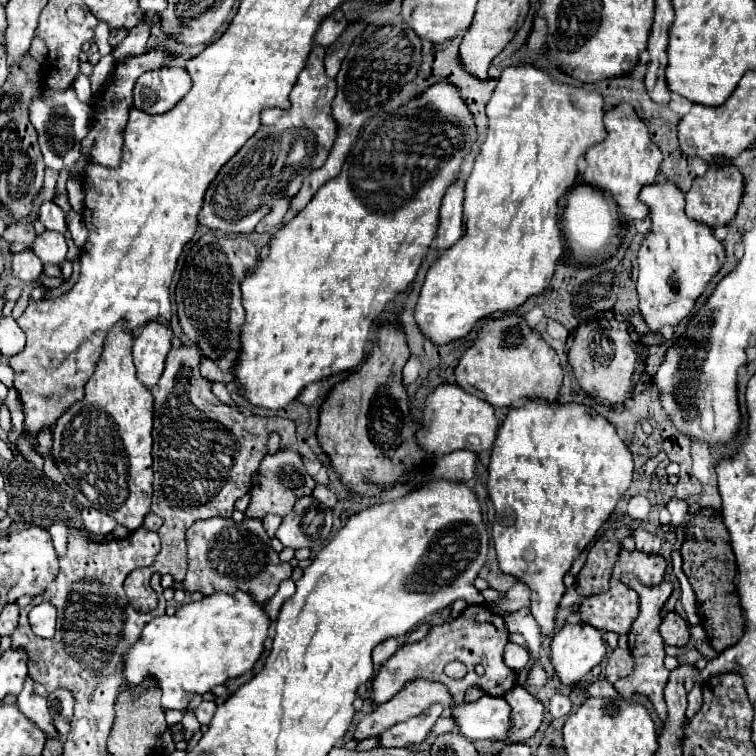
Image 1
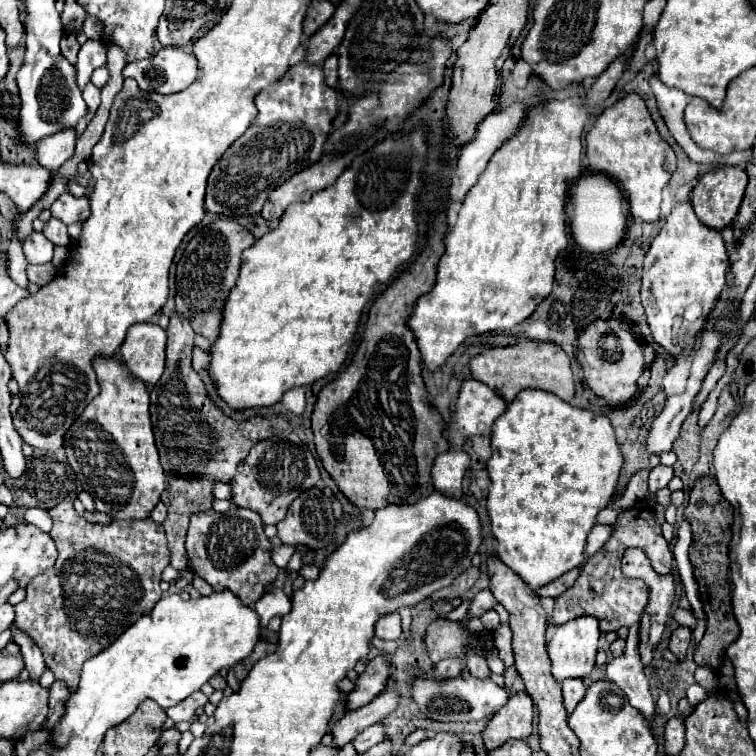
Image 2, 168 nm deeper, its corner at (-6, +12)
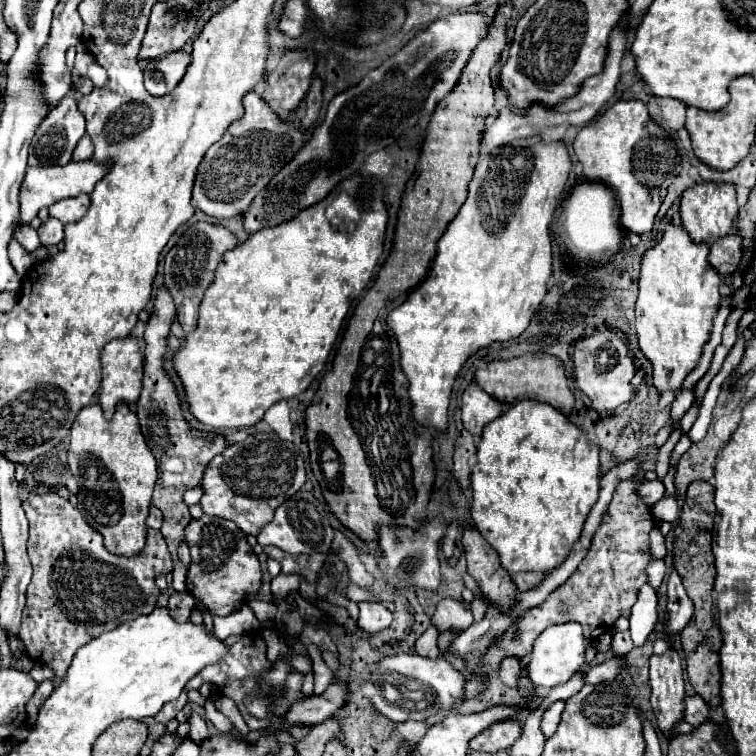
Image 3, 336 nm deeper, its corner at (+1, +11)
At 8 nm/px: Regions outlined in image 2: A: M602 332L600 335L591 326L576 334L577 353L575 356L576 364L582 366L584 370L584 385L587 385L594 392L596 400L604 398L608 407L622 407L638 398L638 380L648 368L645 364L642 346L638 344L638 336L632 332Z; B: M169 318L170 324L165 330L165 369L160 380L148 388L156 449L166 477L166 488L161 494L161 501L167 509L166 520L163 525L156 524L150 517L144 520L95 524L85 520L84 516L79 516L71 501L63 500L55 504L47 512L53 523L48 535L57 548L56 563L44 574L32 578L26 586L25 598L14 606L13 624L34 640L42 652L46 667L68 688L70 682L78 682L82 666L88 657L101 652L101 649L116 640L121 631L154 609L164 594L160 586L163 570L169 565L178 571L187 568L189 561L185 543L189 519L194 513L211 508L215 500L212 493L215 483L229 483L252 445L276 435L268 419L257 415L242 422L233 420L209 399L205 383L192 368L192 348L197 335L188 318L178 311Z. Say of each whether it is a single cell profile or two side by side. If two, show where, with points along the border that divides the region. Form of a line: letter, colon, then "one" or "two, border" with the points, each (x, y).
A: one
B: two, border (163, 525), (167, 548), (170, 552), (169, 564)

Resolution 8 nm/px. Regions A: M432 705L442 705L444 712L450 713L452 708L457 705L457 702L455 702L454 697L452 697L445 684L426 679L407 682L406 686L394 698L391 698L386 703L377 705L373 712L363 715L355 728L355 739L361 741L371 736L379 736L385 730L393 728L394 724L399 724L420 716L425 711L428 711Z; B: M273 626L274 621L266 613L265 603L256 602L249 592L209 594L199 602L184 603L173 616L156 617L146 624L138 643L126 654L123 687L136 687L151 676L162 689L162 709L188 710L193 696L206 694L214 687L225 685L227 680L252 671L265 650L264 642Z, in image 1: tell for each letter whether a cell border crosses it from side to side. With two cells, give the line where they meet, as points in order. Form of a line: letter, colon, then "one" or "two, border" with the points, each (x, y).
A: one
B: one

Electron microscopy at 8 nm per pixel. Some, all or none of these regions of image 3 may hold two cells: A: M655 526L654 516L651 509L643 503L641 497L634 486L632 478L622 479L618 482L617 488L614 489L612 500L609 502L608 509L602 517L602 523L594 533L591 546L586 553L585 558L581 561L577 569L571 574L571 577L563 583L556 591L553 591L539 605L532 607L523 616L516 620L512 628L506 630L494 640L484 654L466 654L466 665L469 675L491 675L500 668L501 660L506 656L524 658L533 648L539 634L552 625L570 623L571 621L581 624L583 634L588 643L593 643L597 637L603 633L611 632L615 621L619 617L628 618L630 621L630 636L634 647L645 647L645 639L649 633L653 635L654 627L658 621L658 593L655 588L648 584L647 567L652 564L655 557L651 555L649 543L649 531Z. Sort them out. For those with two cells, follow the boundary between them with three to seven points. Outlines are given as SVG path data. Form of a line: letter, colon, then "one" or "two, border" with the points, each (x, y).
A: two, border (647, 584), (638, 591), (636, 601), (632, 605), (628, 617)

